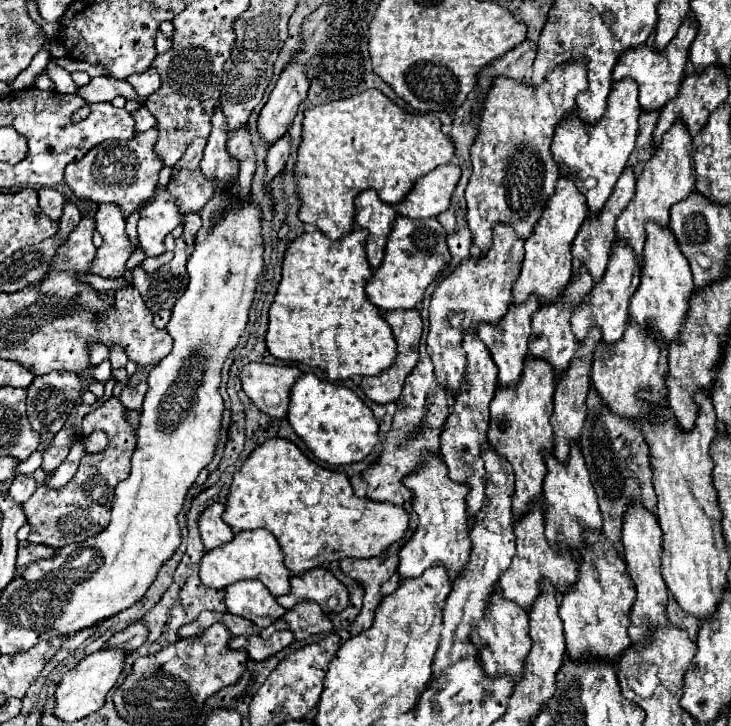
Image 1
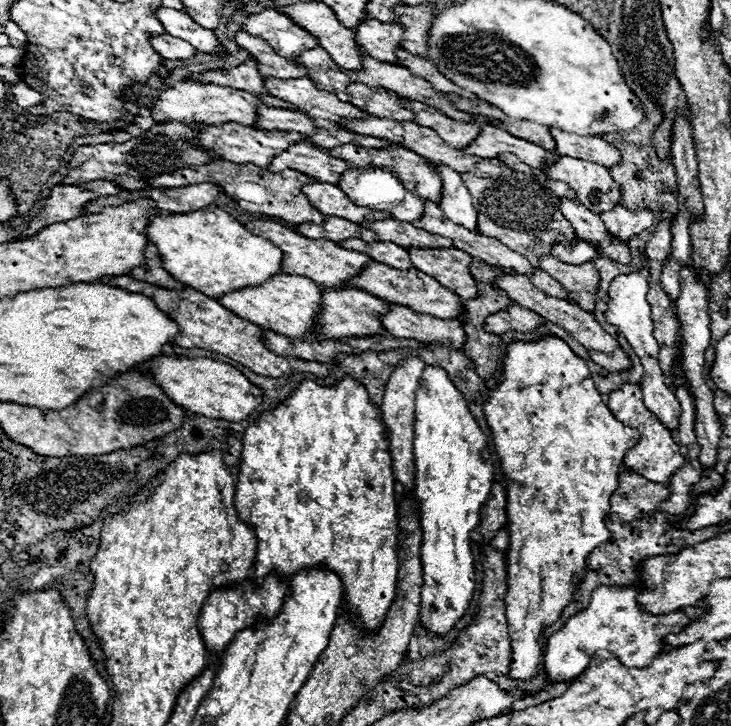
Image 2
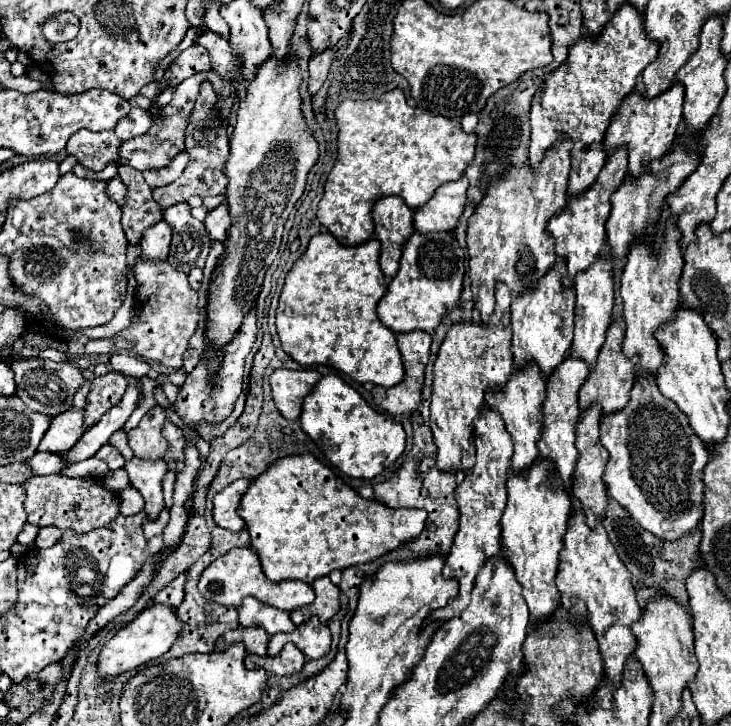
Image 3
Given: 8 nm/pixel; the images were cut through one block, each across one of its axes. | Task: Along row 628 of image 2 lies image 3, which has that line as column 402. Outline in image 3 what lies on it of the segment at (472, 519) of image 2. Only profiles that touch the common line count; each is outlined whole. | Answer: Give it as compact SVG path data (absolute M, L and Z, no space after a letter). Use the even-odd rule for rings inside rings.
M336 374L322 376L312 392L304 398L300 424L326 454L326 458L352 478L378 476L396 462L406 446L402 424L370 408L364 398Z

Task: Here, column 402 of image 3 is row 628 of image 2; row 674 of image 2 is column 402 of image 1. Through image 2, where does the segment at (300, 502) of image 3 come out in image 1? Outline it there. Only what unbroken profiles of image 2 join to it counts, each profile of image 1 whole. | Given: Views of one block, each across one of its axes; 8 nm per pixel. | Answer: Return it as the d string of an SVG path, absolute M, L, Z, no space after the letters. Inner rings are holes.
M284 438L266 440L246 458L244 466L238 472L234 472L222 520L234 532L246 528L270 530L276 536L284 552L284 564L292 574L308 572L310 568L316 568L332 560L380 556L380 552L384 552L390 544L398 542L408 528L408 512L404 508L386 502L376 502L370 498L358 498L346 474L318 466L316 462L306 458L296 444Z

